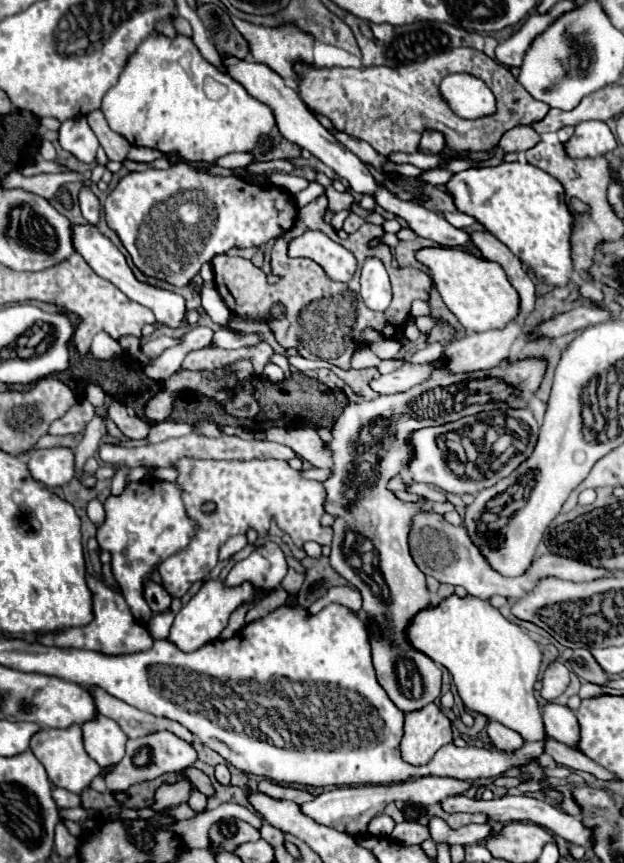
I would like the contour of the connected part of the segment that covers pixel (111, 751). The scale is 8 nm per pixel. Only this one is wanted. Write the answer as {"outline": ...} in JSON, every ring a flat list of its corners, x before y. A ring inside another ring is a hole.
{"outline":[[98,715,94,721,82,725,84,745,88,755,102,767,114,767,124,757,124,745,128,741,126,733,114,719]]}

